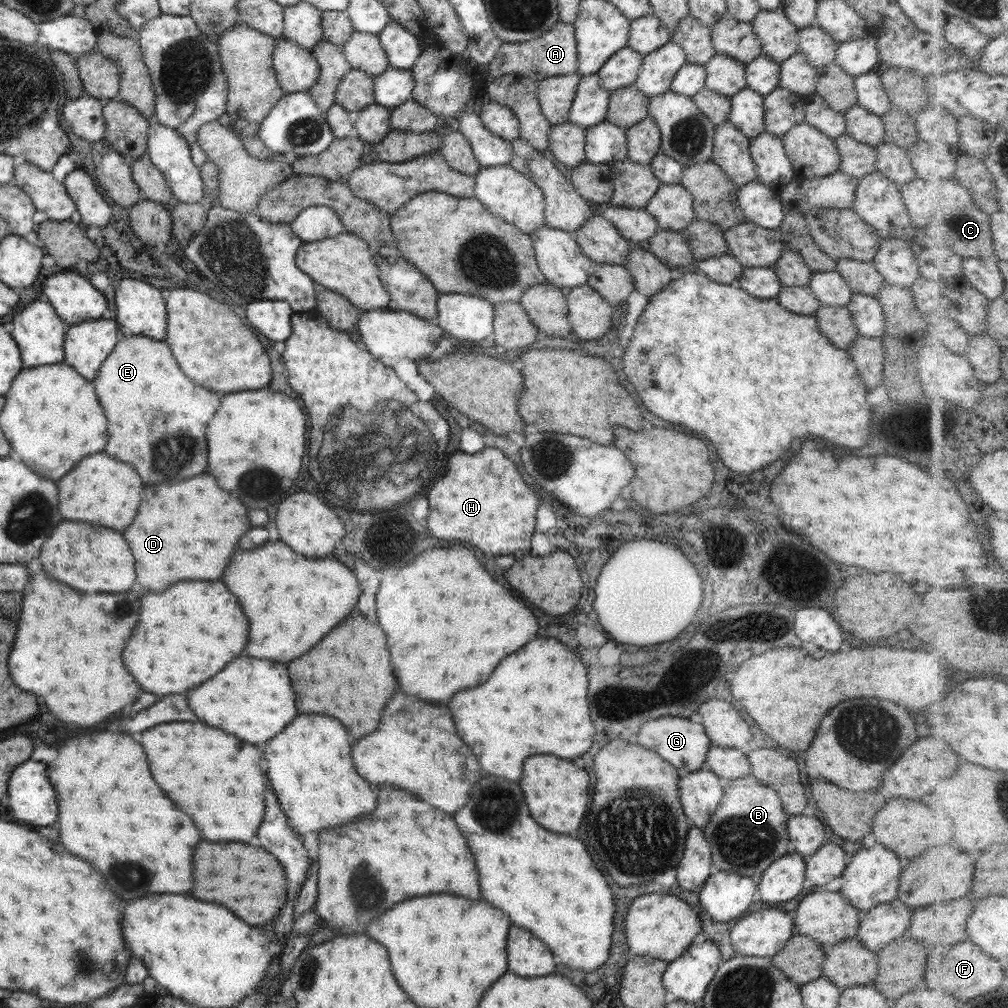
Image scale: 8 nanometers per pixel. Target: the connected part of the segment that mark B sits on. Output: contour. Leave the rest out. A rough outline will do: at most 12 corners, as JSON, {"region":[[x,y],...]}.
{"region":[[725,785],[703,828],[715,868],[757,884],[790,852],[778,795]]}

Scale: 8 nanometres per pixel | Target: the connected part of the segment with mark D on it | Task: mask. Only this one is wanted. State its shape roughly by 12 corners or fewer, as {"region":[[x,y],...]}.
{"region":[[213,476],[147,486],[123,530],[137,582],[217,580],[245,506]]}

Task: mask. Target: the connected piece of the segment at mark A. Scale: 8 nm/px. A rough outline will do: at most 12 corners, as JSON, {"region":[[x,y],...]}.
{"region":[[572,23],[520,43],[502,42],[491,78],[538,82],[577,70]]}

